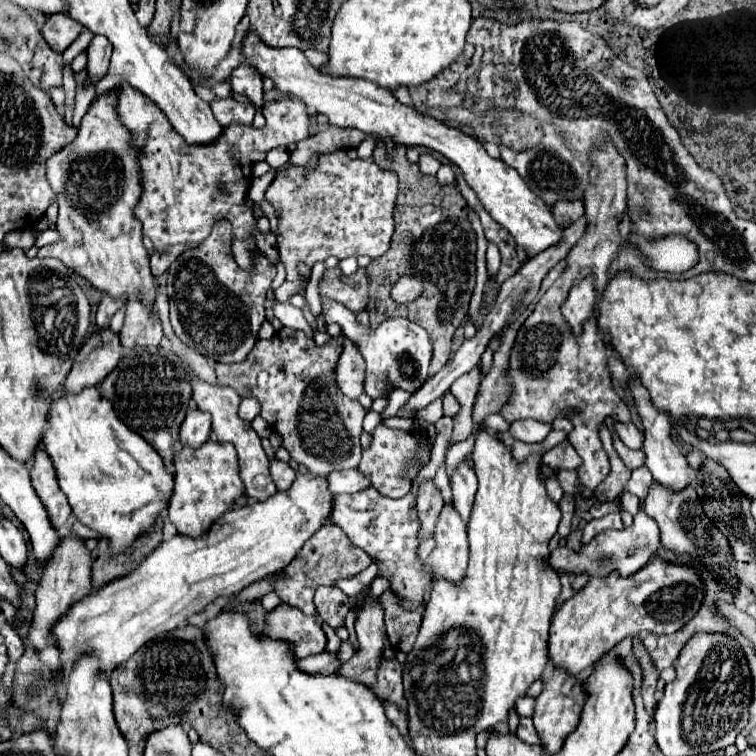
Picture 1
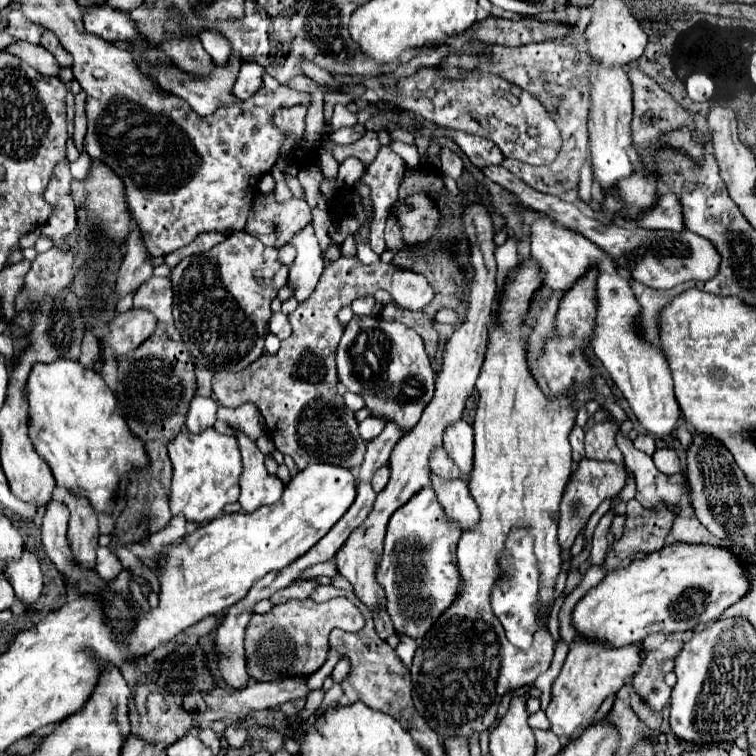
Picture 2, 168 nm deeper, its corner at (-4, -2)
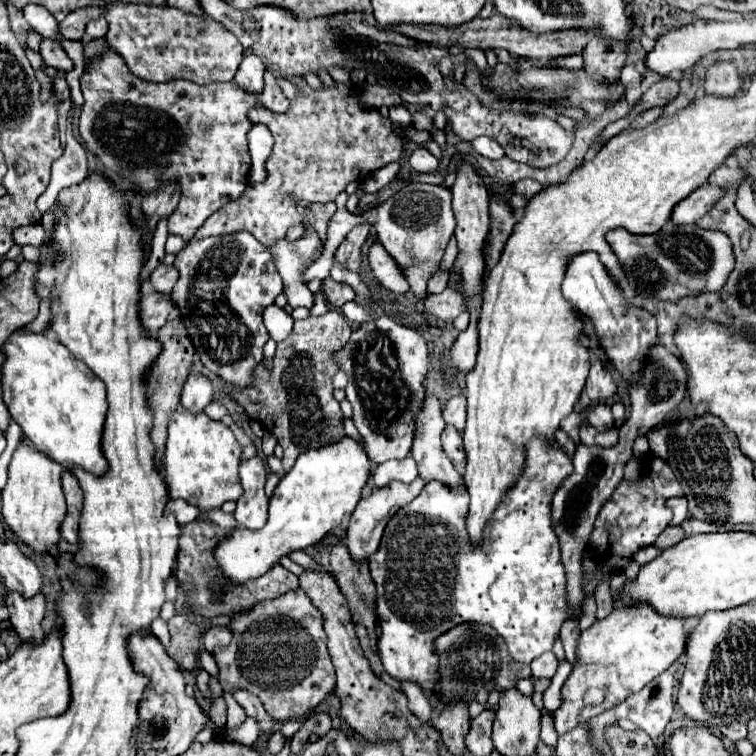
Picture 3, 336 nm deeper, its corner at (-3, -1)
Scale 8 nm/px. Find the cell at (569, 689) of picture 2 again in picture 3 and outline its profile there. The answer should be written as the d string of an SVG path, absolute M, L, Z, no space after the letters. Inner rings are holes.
M648 604L614 608L610 616L594 622L592 628L580 636L578 666L572 668L562 688L564 704L552 714L558 736L570 732L574 726L586 724L590 718L620 704L630 694L640 692L684 654L688 640L684 618L662 616Z

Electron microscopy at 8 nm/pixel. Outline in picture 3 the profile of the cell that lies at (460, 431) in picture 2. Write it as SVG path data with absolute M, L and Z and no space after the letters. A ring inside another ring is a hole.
M458 394L458 396L450 398L448 404L444 406L442 414L448 424L452 424L454 428L458 428L462 432L466 426L466 396Z

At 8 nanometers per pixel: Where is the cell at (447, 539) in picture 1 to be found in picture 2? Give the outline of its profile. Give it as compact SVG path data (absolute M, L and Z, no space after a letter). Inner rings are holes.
M431 475L431 483L449 521L455 523L461 531L471 531L479 523L479 509L471 499L467 483L463 483L461 479L453 479L451 483L439 483L435 475Z

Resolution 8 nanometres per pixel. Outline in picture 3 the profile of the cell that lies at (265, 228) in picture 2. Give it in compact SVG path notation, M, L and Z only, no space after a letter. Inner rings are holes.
M290 76L286 80L300 90L300 94L290 102L288 112L276 114L266 108L248 110L250 122L266 124L274 136L272 154L264 164L268 174L266 180L250 184L238 200L228 202L222 210L212 214L198 230L196 238L246 230L258 242L270 246L270 242L284 238L292 224L300 222L296 202L290 196L308 198L308 202L334 202L350 182L362 182L374 170L402 156L404 142L410 140L408 134L414 126L404 128L406 132L398 134L398 128L390 118L382 118L378 110L362 108L352 84L336 82L332 88L324 86L322 90L314 90L300 76Z

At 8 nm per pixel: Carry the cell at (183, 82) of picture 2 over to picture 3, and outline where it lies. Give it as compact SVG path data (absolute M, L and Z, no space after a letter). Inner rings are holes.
M110 2L104 18L110 24L106 44L112 52L120 54L128 70L146 82L190 80L194 84L228 82L234 78L242 62L242 46L220 22L204 16L194 16L170 6Z

